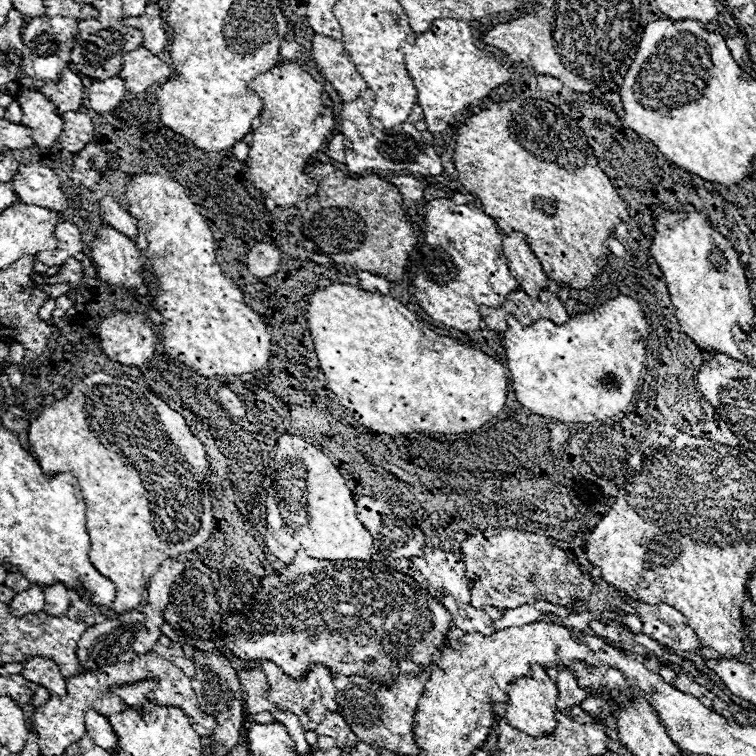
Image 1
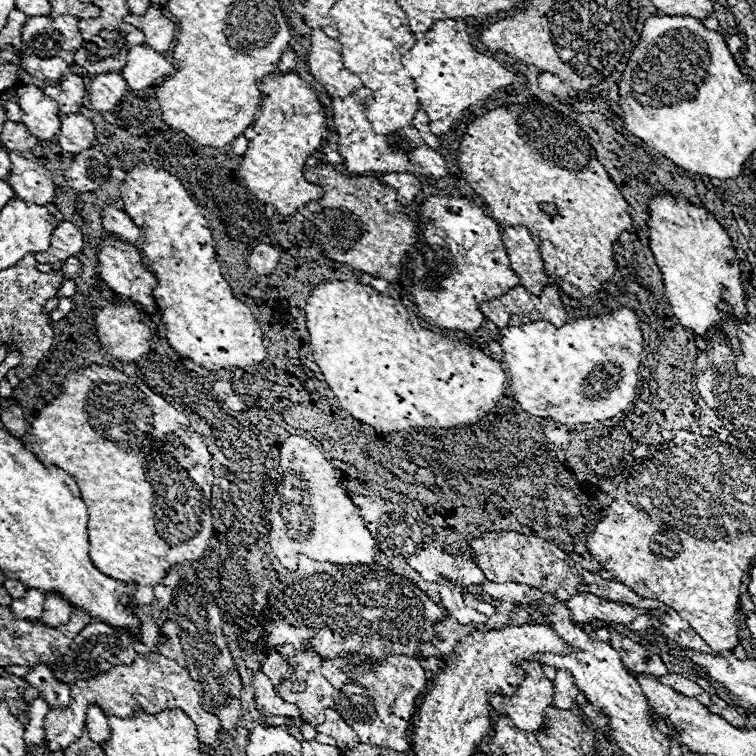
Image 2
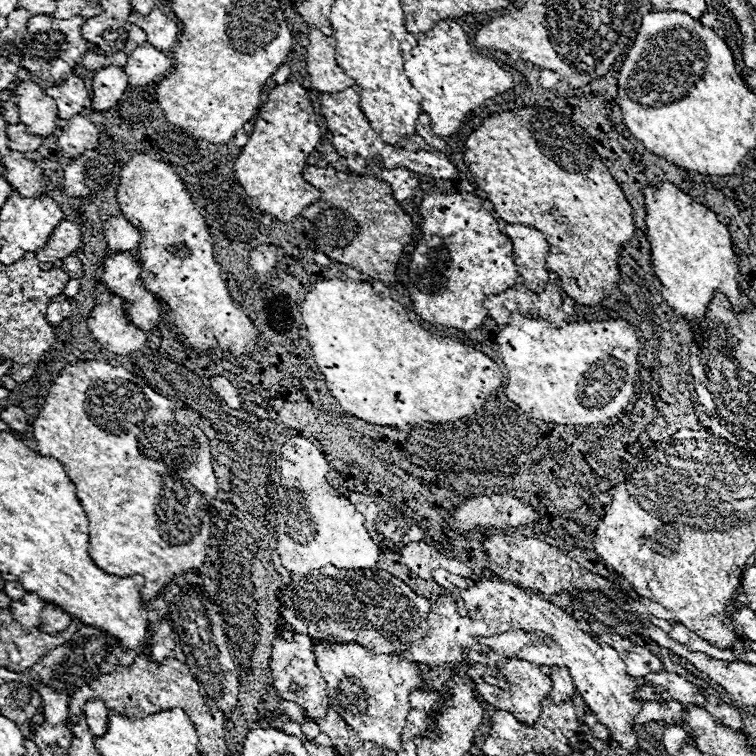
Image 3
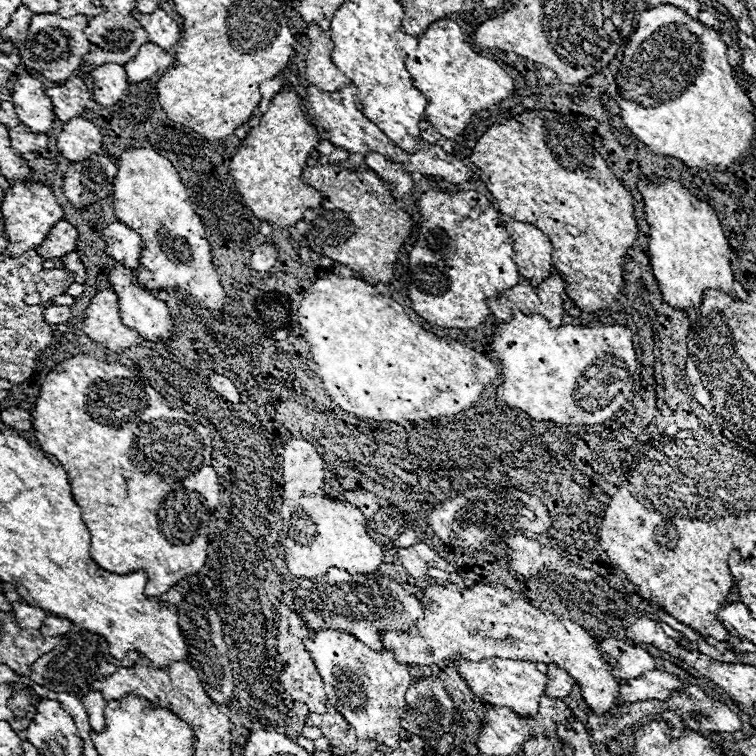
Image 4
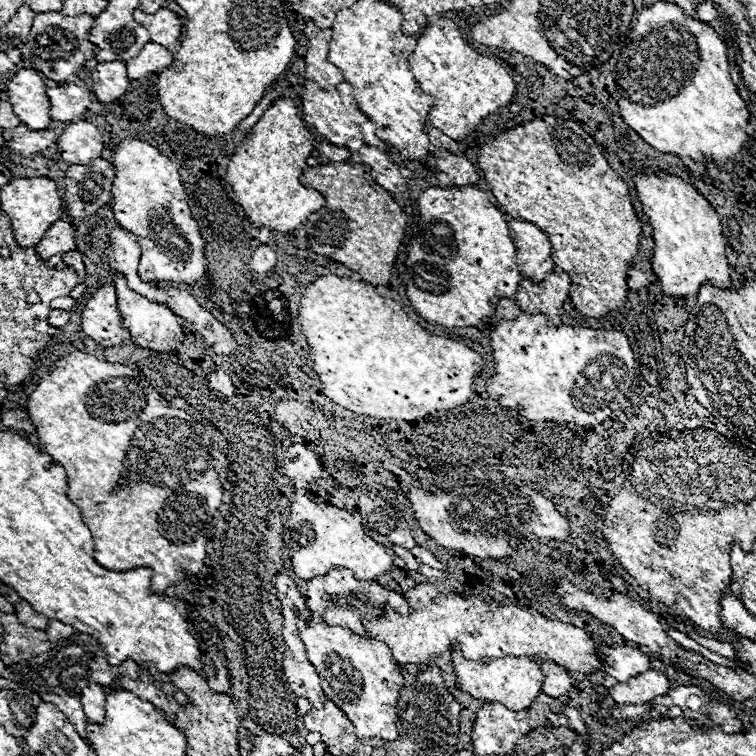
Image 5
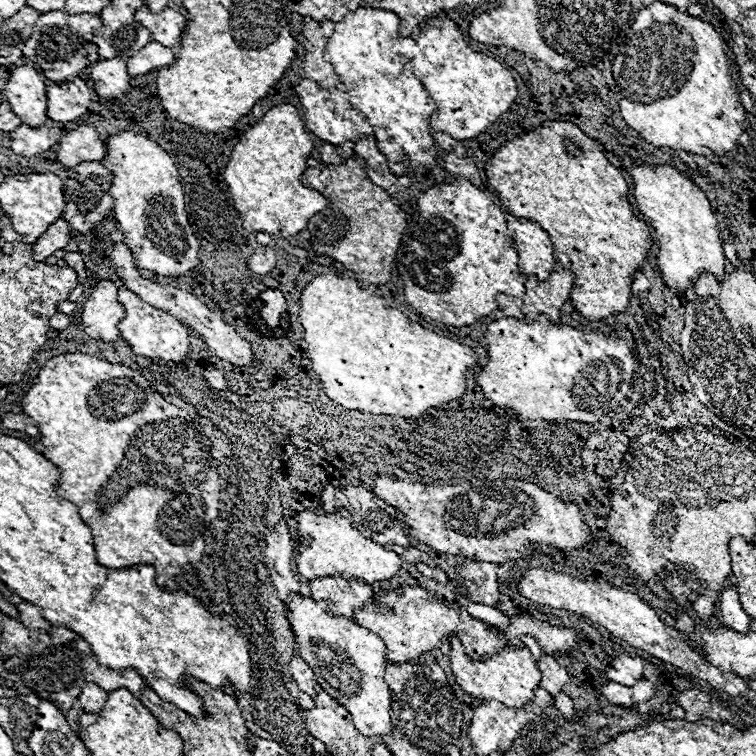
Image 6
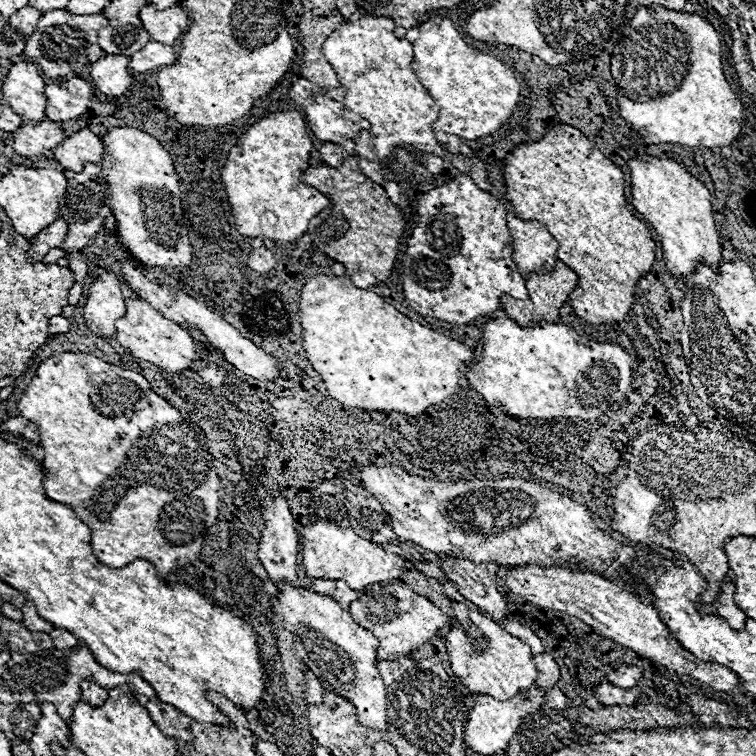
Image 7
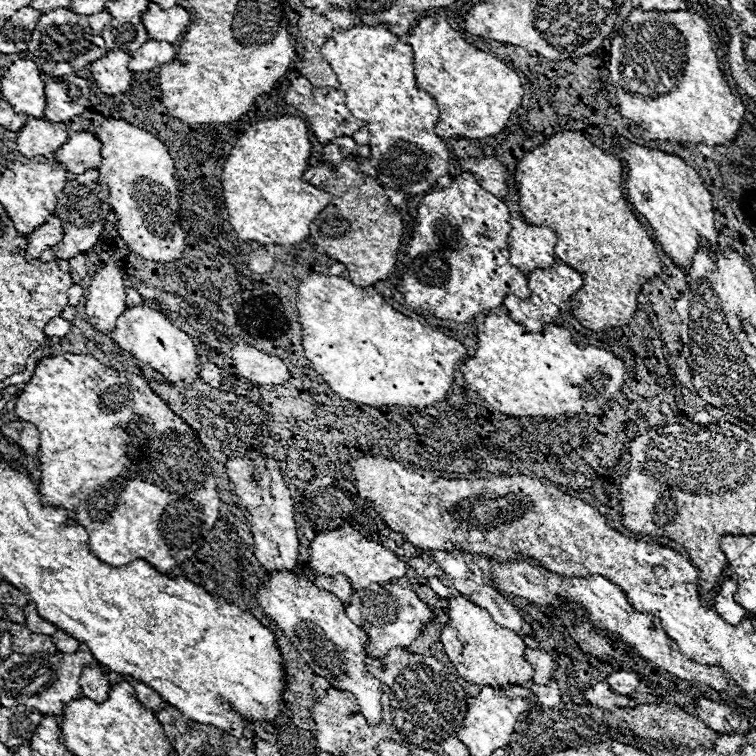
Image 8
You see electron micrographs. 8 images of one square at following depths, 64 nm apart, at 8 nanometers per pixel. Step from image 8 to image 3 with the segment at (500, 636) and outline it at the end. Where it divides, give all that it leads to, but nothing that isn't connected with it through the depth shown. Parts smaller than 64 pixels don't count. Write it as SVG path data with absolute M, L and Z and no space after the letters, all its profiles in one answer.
M512 658L512 660L504 660L502 664L502 674L504 674L504 678L514 686L514 690L512 692L506 692L506 690L502 690L502 688L498 688L498 686L490 686L490 684L486 684L486 682L482 682L482 680L478 680L478 666L472 666L470 668L470 676L474 678L474 682L476 682L476 690L482 694L482 698L488 702L488 704L492 704L496 710L508 710L518 722L522 722L524 726L534 726L534 722L540 718L540 714L542 714L542 700L546 700L548 698L548 694L550 694L550 690L552 690L552 680L550 680L550 676L546 676L546 674L542 674L542 670L540 670L540 666L538 664L532 664L532 662L526 662L526 660L516 660L516 658Z

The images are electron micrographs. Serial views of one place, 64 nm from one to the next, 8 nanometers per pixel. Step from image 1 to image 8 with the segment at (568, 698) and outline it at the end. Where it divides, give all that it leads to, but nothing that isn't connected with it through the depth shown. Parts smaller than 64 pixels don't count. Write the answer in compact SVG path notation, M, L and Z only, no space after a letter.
M526 648L526 660L534 666L534 682L546 686L554 678L554 662L548 652Z

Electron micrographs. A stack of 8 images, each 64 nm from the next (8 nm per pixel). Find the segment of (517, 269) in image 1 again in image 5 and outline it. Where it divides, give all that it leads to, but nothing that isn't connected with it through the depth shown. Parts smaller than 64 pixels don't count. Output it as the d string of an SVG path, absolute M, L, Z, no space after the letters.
M510 220L508 222L510 232L514 232L516 242L516 264L524 278L530 278L532 282L544 280L546 274L554 270L552 262L552 244L548 236L530 222Z

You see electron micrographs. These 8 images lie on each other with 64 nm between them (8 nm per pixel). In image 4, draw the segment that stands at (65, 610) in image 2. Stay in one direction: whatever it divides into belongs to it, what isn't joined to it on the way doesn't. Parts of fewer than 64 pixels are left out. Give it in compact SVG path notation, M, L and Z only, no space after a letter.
M46 614L40 632L46 636L60 636L70 632L70 628L72 628L72 622L64 622L64 618L52 618L52 614Z

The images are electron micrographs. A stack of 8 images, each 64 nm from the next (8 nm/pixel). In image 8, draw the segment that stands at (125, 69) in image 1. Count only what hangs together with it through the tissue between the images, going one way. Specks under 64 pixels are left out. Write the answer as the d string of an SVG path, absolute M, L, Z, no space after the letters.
M148 40L140 50L136 50L130 56L128 70L130 72L148 72L148 70L154 70L154 68L158 68L162 64L172 62L174 56L176 56L176 50L174 50L172 44Z

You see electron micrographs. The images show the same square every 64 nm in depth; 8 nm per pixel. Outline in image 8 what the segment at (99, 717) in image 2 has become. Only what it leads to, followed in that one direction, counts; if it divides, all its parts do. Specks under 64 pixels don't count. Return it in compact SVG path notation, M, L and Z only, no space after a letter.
M102 666L86 668L80 678L80 688L82 688L84 698L90 698L94 702L106 700L108 692L110 692L110 682L106 676L106 670Z

